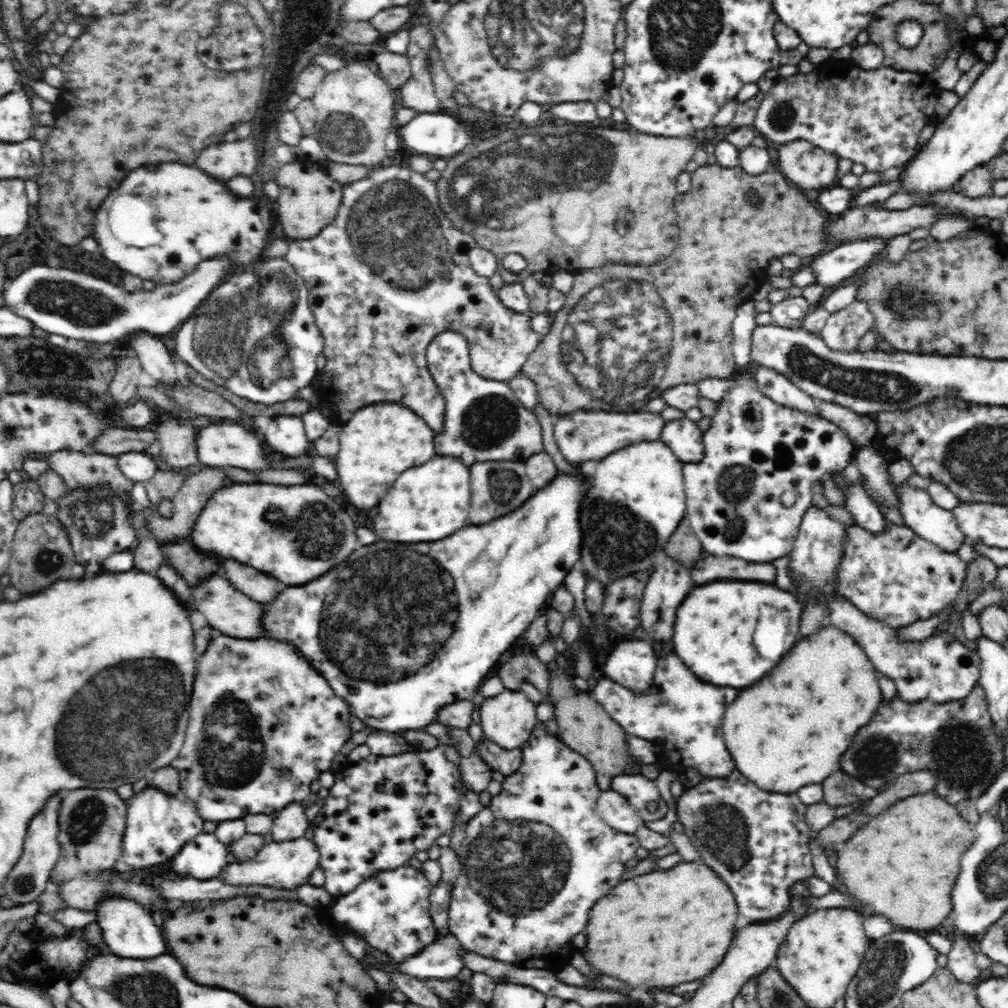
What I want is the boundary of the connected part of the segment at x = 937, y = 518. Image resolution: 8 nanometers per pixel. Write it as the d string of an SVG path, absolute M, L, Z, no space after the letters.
M904 483L894 486L894 489L901 502L899 511L907 526L920 538L934 543L934 548L958 556L958 549L967 539L953 513L936 505L924 489L914 489Z

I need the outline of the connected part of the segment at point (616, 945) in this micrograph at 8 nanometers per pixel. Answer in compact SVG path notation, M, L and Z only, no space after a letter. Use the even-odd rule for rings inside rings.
M682 861L670 870L650 871L650 874L626 880L606 898L598 900L586 926L588 944L584 956L594 970L618 976L628 986L678 986L706 976L722 962L732 944L738 914L734 893L716 876L714 870L698 861Z

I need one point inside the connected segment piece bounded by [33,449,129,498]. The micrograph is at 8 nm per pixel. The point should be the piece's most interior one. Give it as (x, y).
(89, 469)

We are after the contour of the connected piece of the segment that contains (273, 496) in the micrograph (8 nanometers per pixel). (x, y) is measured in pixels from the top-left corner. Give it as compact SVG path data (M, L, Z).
M236 484L230 488L216 490L206 502L206 508L196 518L187 540L204 555L222 554L222 558L234 558L240 562L248 562L252 558L254 568L278 578L286 586L306 584L326 574L332 566L342 562L360 546L356 540L356 526L352 518L340 508L340 504L334 502L334 498L330 500L328 494L324 494L323 488L274 484Z

